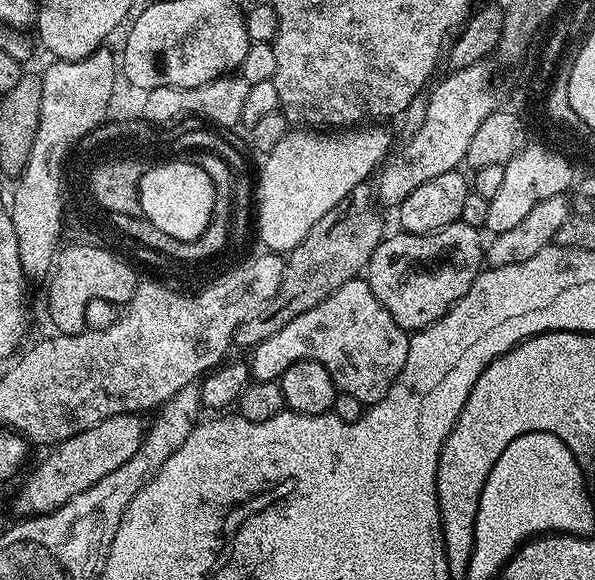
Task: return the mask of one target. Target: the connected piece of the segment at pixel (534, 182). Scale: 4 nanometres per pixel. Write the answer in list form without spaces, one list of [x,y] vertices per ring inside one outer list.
[[[523,151],[523,155],[517,154],[517,157],[504,165],[503,172],[505,177],[501,181],[501,189],[497,189],[497,197],[490,199],[489,217],[485,217],[485,228],[488,232],[491,231],[492,236],[514,229],[536,205],[541,205],[541,201],[549,201],[549,197],[570,192],[577,179],[577,174],[571,170],[568,163],[563,163],[563,159],[555,159],[555,154],[548,151]]]

